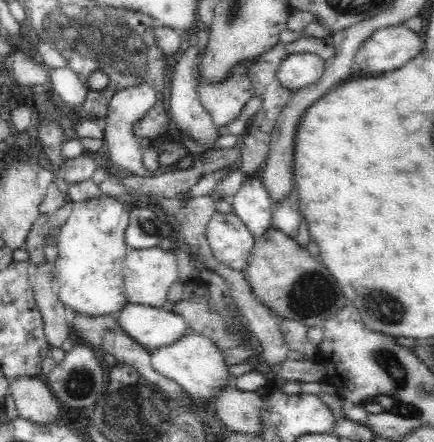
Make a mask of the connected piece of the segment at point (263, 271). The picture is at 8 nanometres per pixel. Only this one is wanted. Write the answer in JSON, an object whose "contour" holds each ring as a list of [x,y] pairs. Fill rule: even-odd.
{"contour":[[[274,227],[255,240],[244,269],[244,276],[258,296],[258,300],[273,314],[296,320],[306,325],[322,325],[324,320],[336,315],[347,302],[342,288],[321,259],[310,255],[295,237]]]}

